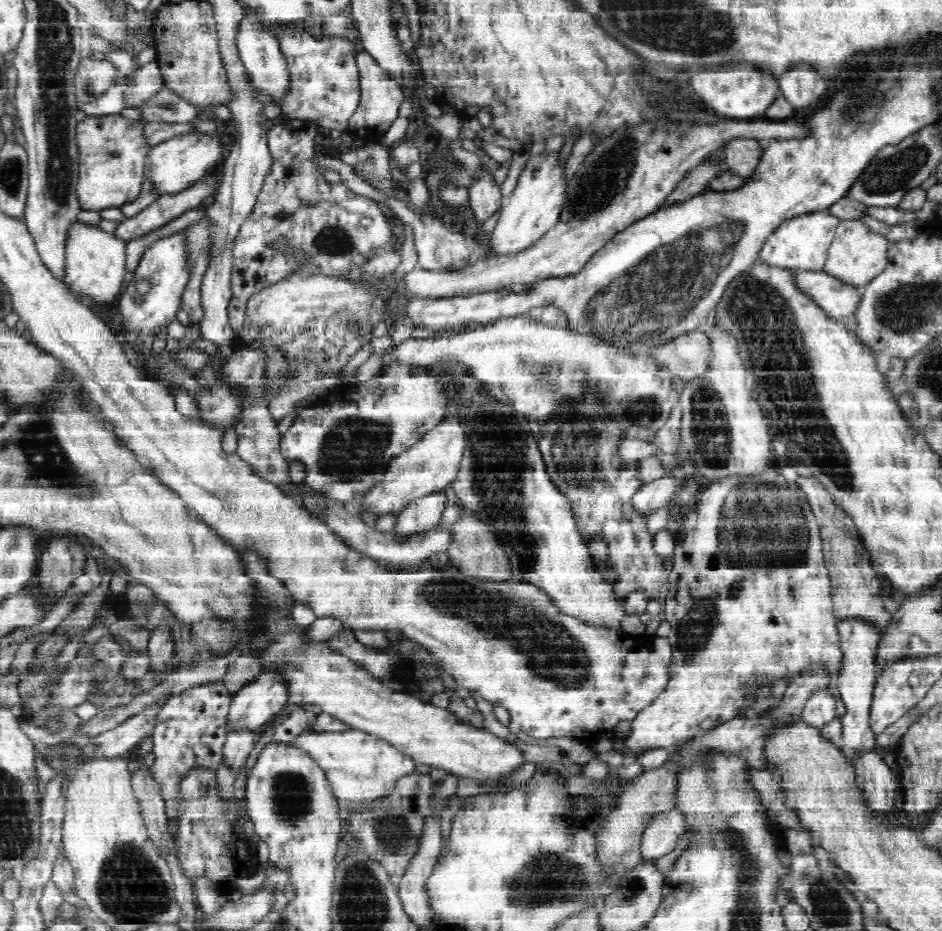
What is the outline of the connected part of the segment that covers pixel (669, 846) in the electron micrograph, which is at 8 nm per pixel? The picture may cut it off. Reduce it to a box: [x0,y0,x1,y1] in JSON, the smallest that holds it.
[640,812,686,860]

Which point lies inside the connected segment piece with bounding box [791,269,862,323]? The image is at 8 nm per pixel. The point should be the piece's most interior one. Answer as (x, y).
(839, 300)

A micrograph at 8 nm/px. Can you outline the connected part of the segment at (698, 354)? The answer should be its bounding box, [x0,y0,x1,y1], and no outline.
[650,329,711,380]

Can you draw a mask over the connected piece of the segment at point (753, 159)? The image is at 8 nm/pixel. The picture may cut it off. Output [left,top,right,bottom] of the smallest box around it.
[722,138,764,179]

